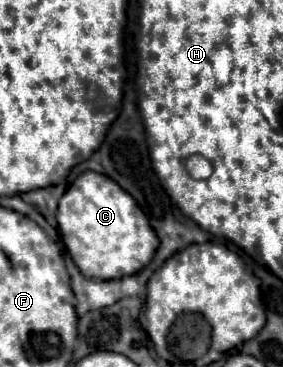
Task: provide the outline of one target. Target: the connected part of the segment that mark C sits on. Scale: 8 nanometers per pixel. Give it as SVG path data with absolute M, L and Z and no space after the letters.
M81 173L59 199L57 223L61 239L85 277L121 279L141 271L155 255L159 239L135 199L107 175Z

